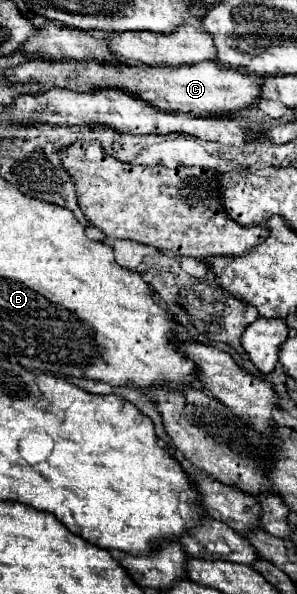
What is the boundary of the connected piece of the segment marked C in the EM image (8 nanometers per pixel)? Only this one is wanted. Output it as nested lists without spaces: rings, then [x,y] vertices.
[[[30,60],[18,68],[18,82],[26,84],[40,84],[42,88],[62,86],[72,90],[90,90],[90,88],[122,88],[132,92],[150,104],[174,110],[174,112],[188,112],[196,116],[222,116],[232,114],[234,110],[252,108],[254,102],[260,100],[256,96],[256,80],[264,80],[264,76],[256,76],[250,72],[236,72],[232,68],[218,68],[216,62],[200,62],[194,66],[180,66],[180,68],[164,68],[164,66],[106,66],[94,60],[86,64],[76,62],[44,62],[44,60]]]

